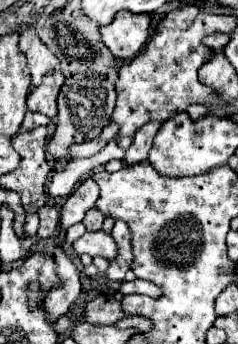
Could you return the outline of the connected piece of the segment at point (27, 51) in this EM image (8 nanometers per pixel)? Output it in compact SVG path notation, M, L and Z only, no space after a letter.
M26 28L20 34L20 50L28 60L32 74L32 90L42 82L42 78L58 68L58 58L48 50L48 46L36 36L32 28Z

